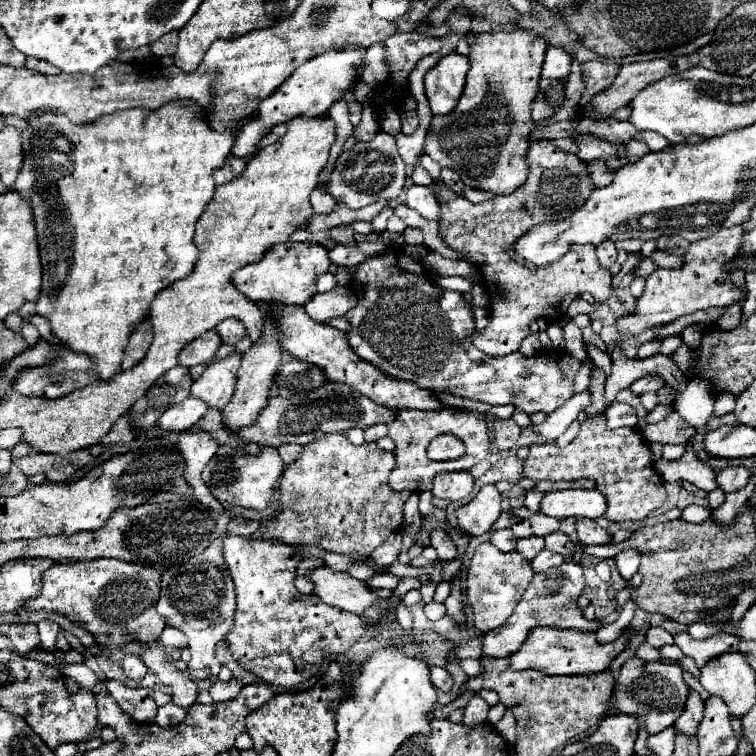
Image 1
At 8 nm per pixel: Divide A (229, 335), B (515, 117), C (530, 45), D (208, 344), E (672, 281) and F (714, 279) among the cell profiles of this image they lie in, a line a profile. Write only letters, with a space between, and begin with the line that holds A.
A
B C
D
E F

